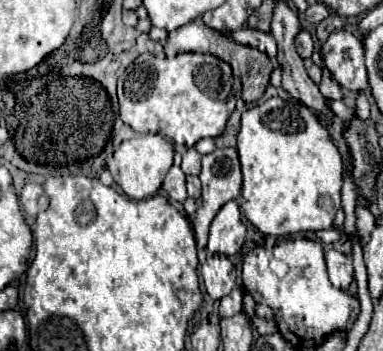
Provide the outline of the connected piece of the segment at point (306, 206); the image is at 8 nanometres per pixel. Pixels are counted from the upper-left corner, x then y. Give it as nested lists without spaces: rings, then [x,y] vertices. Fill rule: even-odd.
[[[272,97],[242,115],[242,129],[238,133],[238,153],[242,163],[244,187],[238,199],[240,211],[264,235],[288,235],[298,231],[330,229],[336,211],[340,209],[340,187],[344,175],[342,157],[332,143],[328,127],[304,103],[294,99]]]

